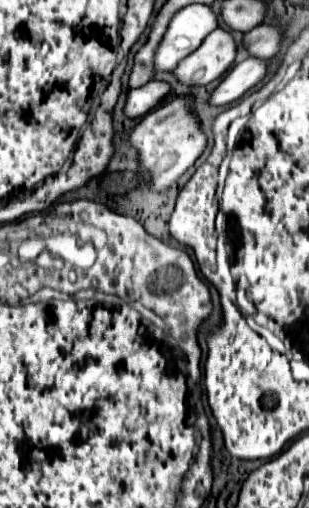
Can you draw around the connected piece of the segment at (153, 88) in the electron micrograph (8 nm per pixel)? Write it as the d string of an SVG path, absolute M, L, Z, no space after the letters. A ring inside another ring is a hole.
M150 80L148 84L144 84L142 88L130 90L128 98L126 98L126 106L124 112L130 118L138 118L148 114L150 110L154 110L164 98L170 96L170 84L168 82L160 82L160 80Z

